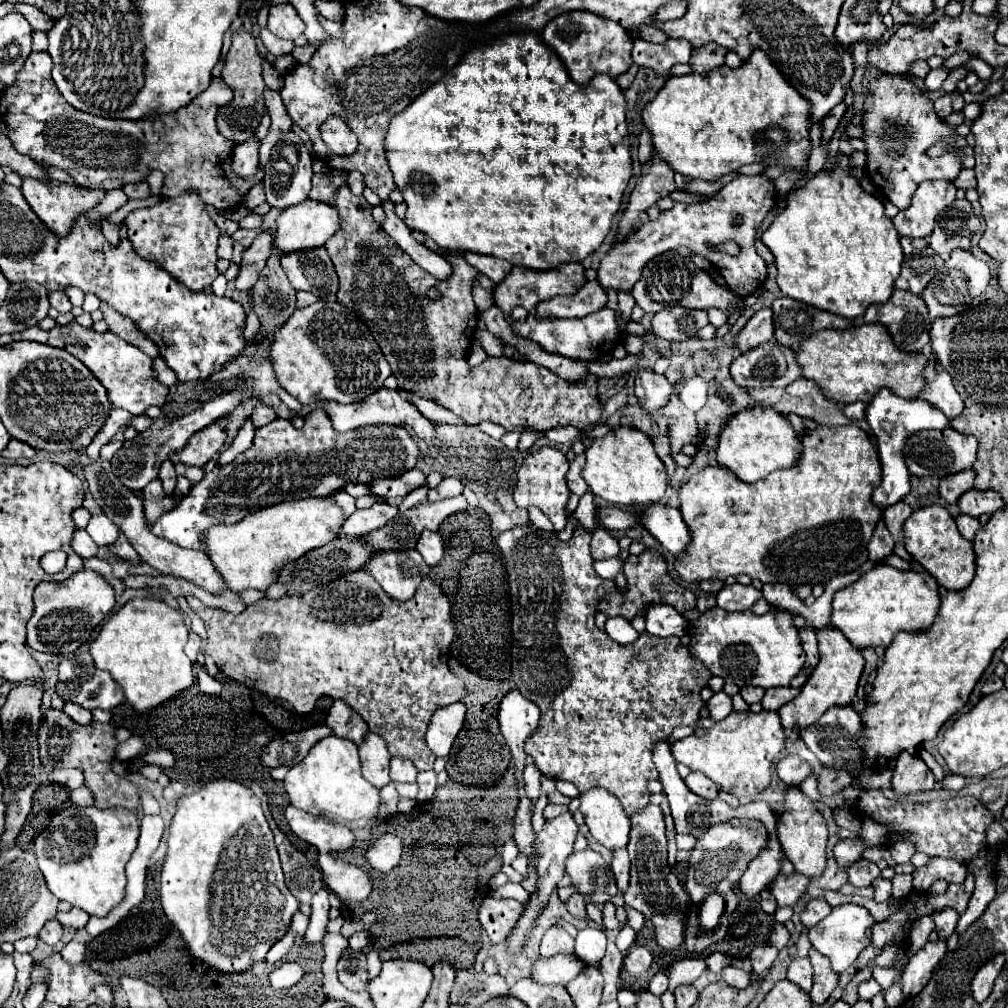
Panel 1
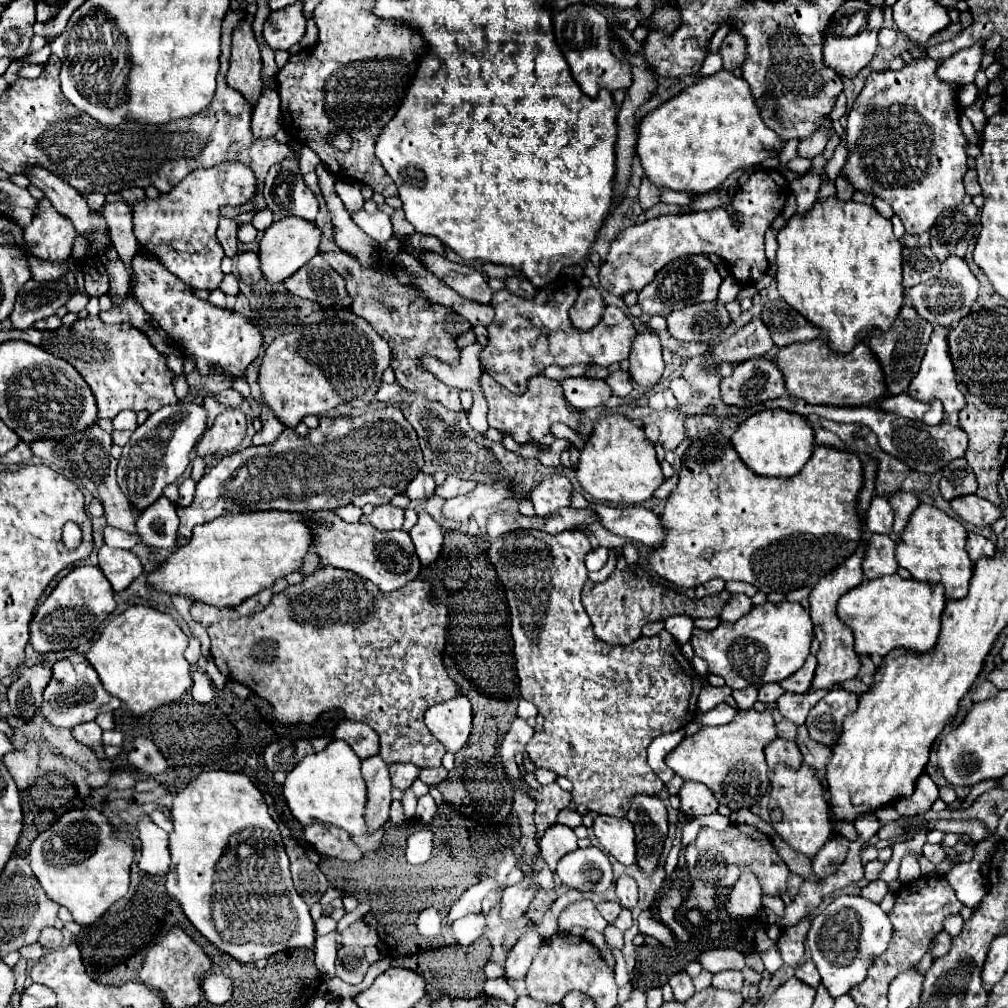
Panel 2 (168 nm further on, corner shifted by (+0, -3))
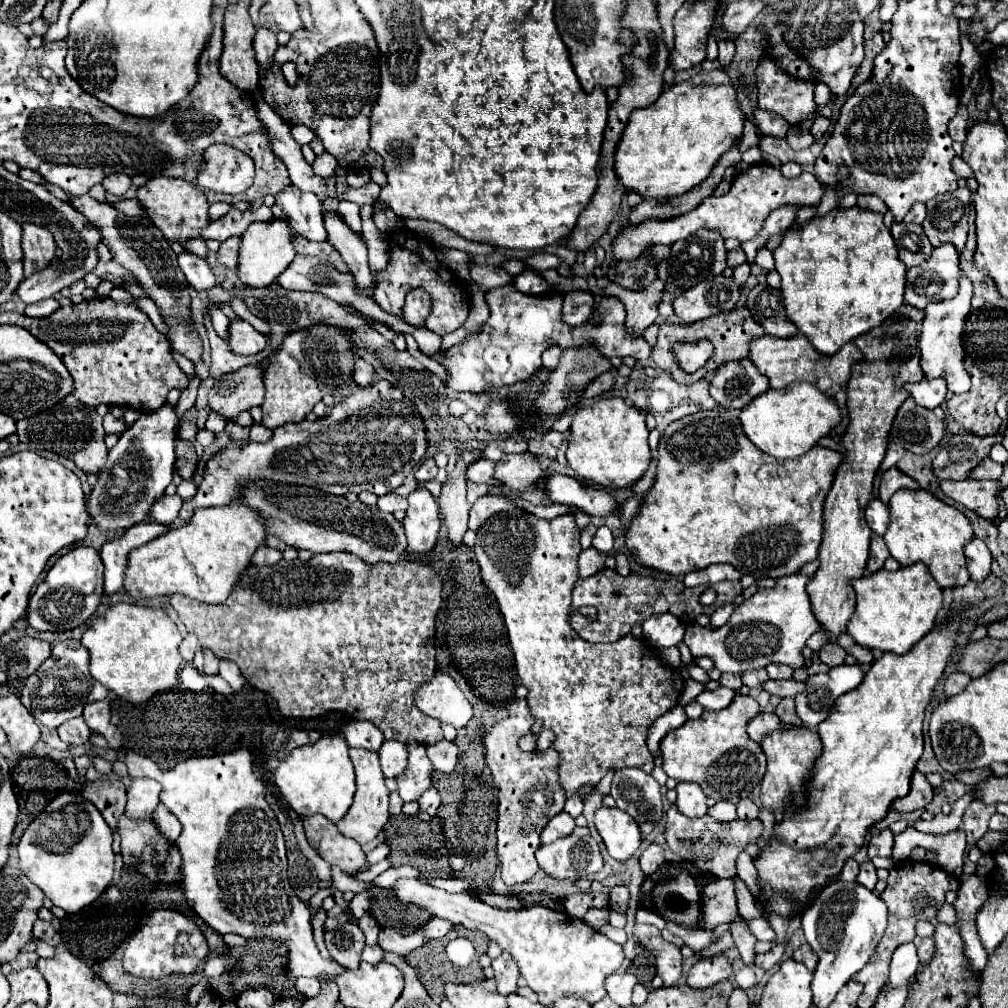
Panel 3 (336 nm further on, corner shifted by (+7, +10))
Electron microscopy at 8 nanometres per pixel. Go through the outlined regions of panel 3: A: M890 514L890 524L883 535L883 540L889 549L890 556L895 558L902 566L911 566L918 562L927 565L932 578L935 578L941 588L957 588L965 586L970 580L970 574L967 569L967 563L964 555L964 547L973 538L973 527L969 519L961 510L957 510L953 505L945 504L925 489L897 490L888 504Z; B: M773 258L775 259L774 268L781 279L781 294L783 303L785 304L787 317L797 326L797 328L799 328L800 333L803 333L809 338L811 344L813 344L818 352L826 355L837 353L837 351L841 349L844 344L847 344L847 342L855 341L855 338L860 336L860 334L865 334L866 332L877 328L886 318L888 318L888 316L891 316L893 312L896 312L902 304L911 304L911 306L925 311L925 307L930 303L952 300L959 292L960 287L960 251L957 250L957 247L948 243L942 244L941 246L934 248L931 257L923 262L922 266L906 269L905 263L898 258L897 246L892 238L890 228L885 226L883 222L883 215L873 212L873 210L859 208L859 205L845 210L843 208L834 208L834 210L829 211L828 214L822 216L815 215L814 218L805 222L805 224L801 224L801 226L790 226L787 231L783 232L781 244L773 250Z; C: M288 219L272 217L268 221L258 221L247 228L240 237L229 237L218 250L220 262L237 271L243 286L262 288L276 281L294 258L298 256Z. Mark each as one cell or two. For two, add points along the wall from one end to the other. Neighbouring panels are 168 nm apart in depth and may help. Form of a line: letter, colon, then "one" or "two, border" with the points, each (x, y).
A: one
B: two, border (906, 269), (903, 289), (904, 302)
C: two, border (240, 237), (238, 253), (236, 268)

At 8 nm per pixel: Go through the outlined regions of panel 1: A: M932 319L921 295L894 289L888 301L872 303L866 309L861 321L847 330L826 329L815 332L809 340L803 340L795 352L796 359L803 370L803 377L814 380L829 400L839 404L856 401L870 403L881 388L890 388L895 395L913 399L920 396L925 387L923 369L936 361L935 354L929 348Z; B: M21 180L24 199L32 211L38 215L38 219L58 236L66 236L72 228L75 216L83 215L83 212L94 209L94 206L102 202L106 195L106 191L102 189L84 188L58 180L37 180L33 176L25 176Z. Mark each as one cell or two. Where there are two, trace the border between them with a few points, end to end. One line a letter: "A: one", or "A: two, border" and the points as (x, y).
A: two, border (860, 321), (880, 322), (893, 341), (906, 352), (928, 349)
B: one

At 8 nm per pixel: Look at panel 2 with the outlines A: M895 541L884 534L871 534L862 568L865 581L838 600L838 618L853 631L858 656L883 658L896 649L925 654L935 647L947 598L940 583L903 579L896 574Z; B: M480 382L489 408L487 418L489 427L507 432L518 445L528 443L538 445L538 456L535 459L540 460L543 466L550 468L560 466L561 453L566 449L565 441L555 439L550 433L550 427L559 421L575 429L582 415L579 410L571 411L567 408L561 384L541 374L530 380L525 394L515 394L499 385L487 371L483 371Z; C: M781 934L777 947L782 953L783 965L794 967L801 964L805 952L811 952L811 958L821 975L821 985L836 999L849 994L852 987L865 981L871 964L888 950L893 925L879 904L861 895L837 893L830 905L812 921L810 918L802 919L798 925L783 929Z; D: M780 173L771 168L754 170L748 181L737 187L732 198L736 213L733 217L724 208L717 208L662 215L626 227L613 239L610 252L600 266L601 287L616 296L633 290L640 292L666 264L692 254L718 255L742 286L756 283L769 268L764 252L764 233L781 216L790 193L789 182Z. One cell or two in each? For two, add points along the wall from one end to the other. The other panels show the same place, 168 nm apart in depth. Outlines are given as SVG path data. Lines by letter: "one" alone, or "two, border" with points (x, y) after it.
A: two, border (895, 573), (880, 577), (865, 580)
B: one
C: two, border (811, 921), (805, 937), (805, 948), (807, 950)
D: one

